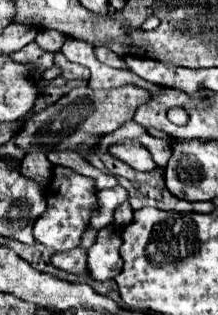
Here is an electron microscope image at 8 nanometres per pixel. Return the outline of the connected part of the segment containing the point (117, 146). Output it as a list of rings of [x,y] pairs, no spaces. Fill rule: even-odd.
[[[124,141],[124,143],[114,143],[110,147],[110,153],[118,159],[122,159],[124,163],[128,163],[132,169],[136,171],[150,171],[156,167],[156,163],[152,161],[150,153],[138,143],[138,141]]]

